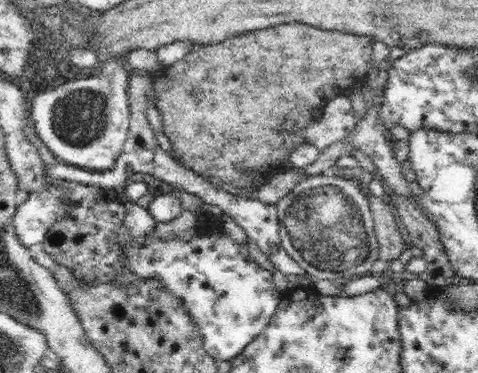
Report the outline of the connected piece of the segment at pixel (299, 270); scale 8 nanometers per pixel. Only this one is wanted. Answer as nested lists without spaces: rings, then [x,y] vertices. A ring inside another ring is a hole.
[[[131,72],[129,74],[129,82],[127,82],[127,100],[129,100],[129,138],[127,144],[123,148],[123,154],[119,156],[115,168],[107,170],[107,172],[89,172],[87,168],[77,168],[71,164],[51,164],[43,168],[43,176],[49,180],[61,180],[61,182],[91,182],[97,186],[103,186],[105,190],[113,190],[113,188],[123,188],[125,180],[129,178],[131,172],[143,172],[143,174],[151,174],[167,184],[179,184],[185,192],[195,194],[201,202],[213,204],[217,208],[221,208],[223,214],[227,214],[231,220],[235,220],[251,240],[255,240],[255,244],[269,256],[269,260],[273,262],[275,270],[279,270],[281,274],[293,274],[293,276],[301,276],[307,284],[311,284],[311,280],[315,278],[313,274],[309,274],[307,270],[303,270],[303,266],[285,250],[283,240],[281,240],[281,232],[279,232],[279,222],[277,222],[277,210],[275,204],[263,204],[257,198],[245,198],[245,196],[233,196],[225,190],[219,190],[215,184],[211,184],[207,178],[195,174],[193,170],[185,168],[179,160],[173,158],[173,154],[167,154],[161,146],[157,146],[157,138],[155,138],[155,128],[149,120],[149,110],[157,108],[157,96],[155,96],[155,88],[153,88],[153,78],[151,74],[139,74],[139,72]]]

